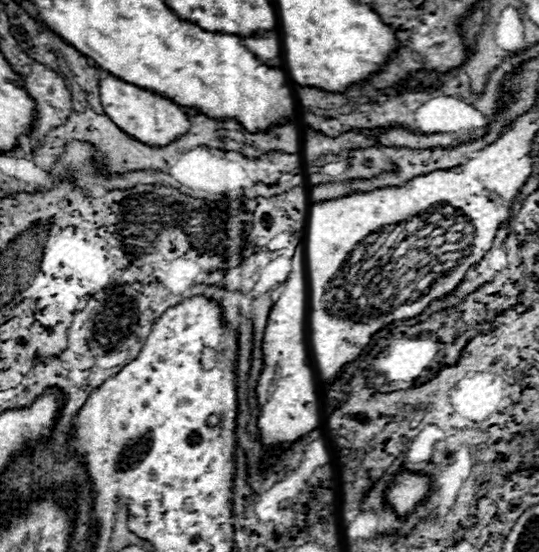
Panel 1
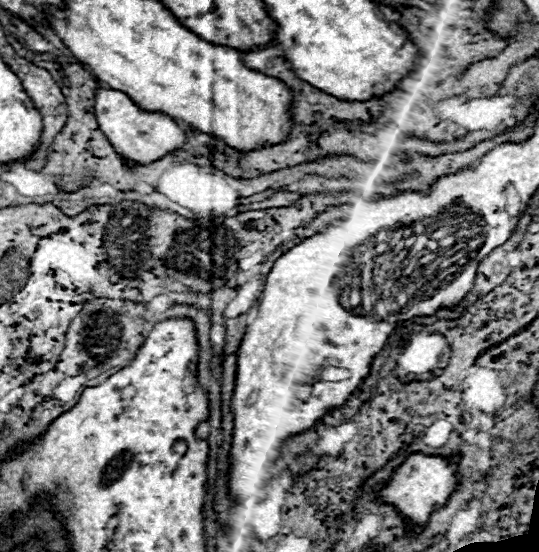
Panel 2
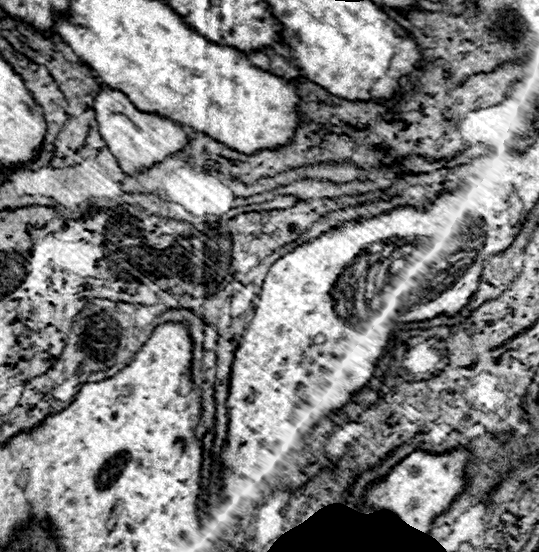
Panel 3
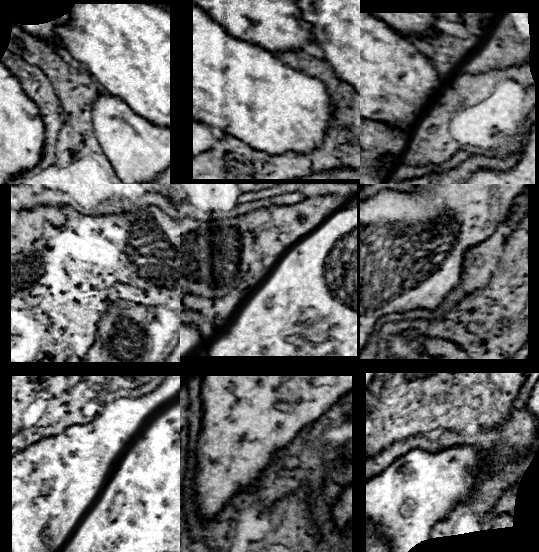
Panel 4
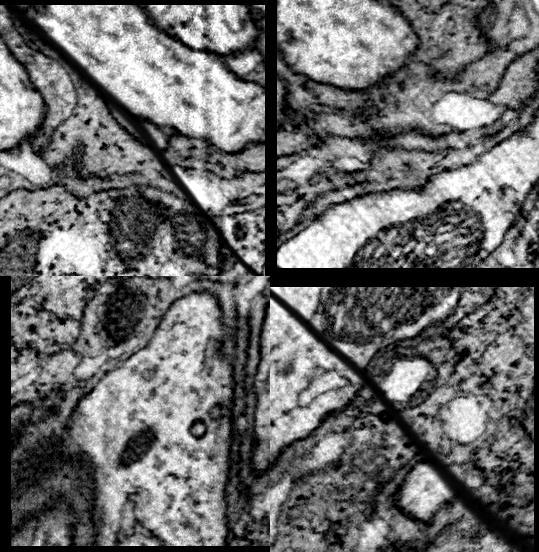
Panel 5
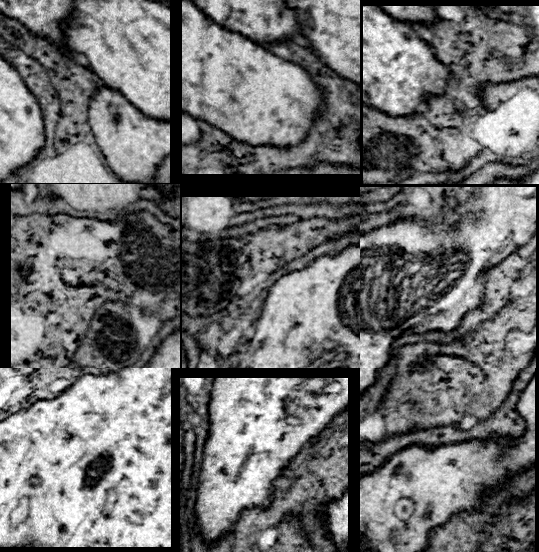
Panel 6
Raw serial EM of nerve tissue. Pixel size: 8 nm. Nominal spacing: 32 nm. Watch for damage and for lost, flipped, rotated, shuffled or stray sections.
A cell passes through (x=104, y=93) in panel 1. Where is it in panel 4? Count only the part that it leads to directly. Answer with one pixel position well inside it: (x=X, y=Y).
(x=137, y=151)

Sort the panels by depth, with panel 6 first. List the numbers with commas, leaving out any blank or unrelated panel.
6, 4, 3, 2, 5, 1

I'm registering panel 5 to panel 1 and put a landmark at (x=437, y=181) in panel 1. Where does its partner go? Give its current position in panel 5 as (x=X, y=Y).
(x=448, y=177)

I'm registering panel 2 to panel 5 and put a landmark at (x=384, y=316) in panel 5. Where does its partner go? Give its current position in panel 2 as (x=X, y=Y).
(x=400, y=291)

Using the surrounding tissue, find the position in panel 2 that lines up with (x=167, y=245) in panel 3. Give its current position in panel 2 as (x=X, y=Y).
(x=168, y=247)

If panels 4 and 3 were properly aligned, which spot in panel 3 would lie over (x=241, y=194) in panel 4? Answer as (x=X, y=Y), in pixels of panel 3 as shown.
(x=232, y=202)

